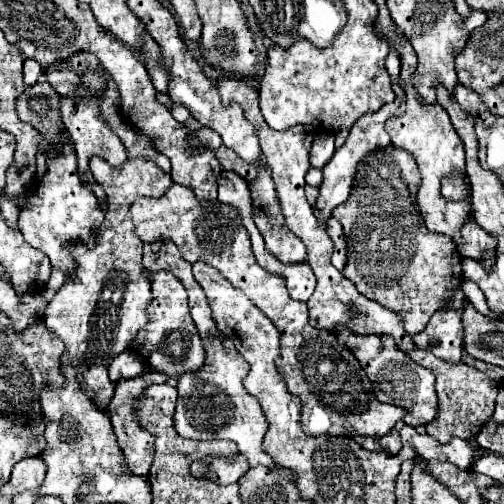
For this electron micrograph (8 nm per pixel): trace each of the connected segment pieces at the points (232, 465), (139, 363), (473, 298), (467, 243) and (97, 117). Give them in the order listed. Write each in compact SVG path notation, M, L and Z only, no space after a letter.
M238 456L236 460L224 460L224 458L206 458L206 460L212 466L208 478L218 484L232 484L238 480L238 476L242 476L248 470L242 456Z
M130 350L118 354L114 358L114 362L110 364L110 380L112 382L118 382L120 378L136 378L142 372L144 372L144 360Z
M466 280L466 282L462 282L462 290L464 290L464 294L466 294L466 298L472 302L472 306L476 308L476 310L480 310L480 314L486 314L488 318L496 318L490 310L488 310L488 304L486 304L486 298L484 298L484 294L482 294L482 290L476 286L476 282L470 282L470 280Z
M470 220L464 228L462 228L462 238L464 244L460 248L462 256L470 256L470 258L484 258L484 254L488 250L494 251L497 247L497 241L493 236L488 236L474 220Z
M100 70L92 72L92 74L86 74L82 78L82 84L90 90L92 98L90 100L70 100L70 98L62 98L60 100L60 112L62 112L62 122L70 134L70 140L74 140L74 150L76 150L76 158L78 158L78 174L82 176L82 180L86 182L92 182L92 176L90 176L90 168L88 168L88 162L92 156L98 156L102 160L106 160L110 166L122 166L128 156L126 156L126 150L124 150L124 144L120 142L120 138L106 126L106 122L102 120L102 114L100 114L100 106L98 106L98 92L104 90L104 78L100 76Z

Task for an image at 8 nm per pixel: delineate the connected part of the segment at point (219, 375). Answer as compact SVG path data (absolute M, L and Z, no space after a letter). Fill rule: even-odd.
M152 242L144 246L144 266L150 272L158 270L168 270L172 272L182 286L188 292L188 302L190 302L190 314L194 318L194 324L198 328L198 334L204 342L206 350L206 364L202 370L196 372L186 372L180 376L178 382L178 406L174 414L174 428L182 438L192 438L192 440L212 440L212 438L226 438L234 440L238 444L238 450L242 456L246 456L250 466L268 466L274 468L276 462L264 452L262 440L264 434L268 432L268 422L264 418L264 412L260 410L260 402L244 390L244 380L248 374L248 362L244 356L236 350L234 342L230 338L224 338L220 330L216 328L210 308L206 302L206 296L200 288L200 284L192 276L192 264L186 262L178 248L172 242Z

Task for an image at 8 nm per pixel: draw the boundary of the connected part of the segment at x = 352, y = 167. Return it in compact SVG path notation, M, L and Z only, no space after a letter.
M392 82L392 90L394 90L394 94L396 94L396 100L390 102L390 104L384 104L378 112L372 112L372 114L366 114L364 118L360 118L360 120L352 126L346 144L344 144L342 148L338 148L336 154L332 156L332 160L322 168L322 172L324 172L324 182L322 182L322 186L320 186L320 196L318 196L316 206L314 206L314 214L316 214L316 218L318 218L322 224L330 218L332 210L334 210L338 204L342 204L342 202L346 202L346 200L350 198L352 182L354 182L358 164L364 160L364 156L372 154L374 150L380 150L380 148L388 148L388 146L390 146L390 136L388 136L386 130L384 130L384 122L386 122L388 118L392 118L392 116L404 114L404 102L406 102L404 90L402 90L402 86L400 86L398 82Z

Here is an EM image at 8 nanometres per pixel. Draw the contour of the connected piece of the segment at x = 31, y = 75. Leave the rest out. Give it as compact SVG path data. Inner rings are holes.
M24 60L24 82L26 82L28 86L36 84L38 78L40 78L40 74L42 74L42 66L40 66L38 62Z

